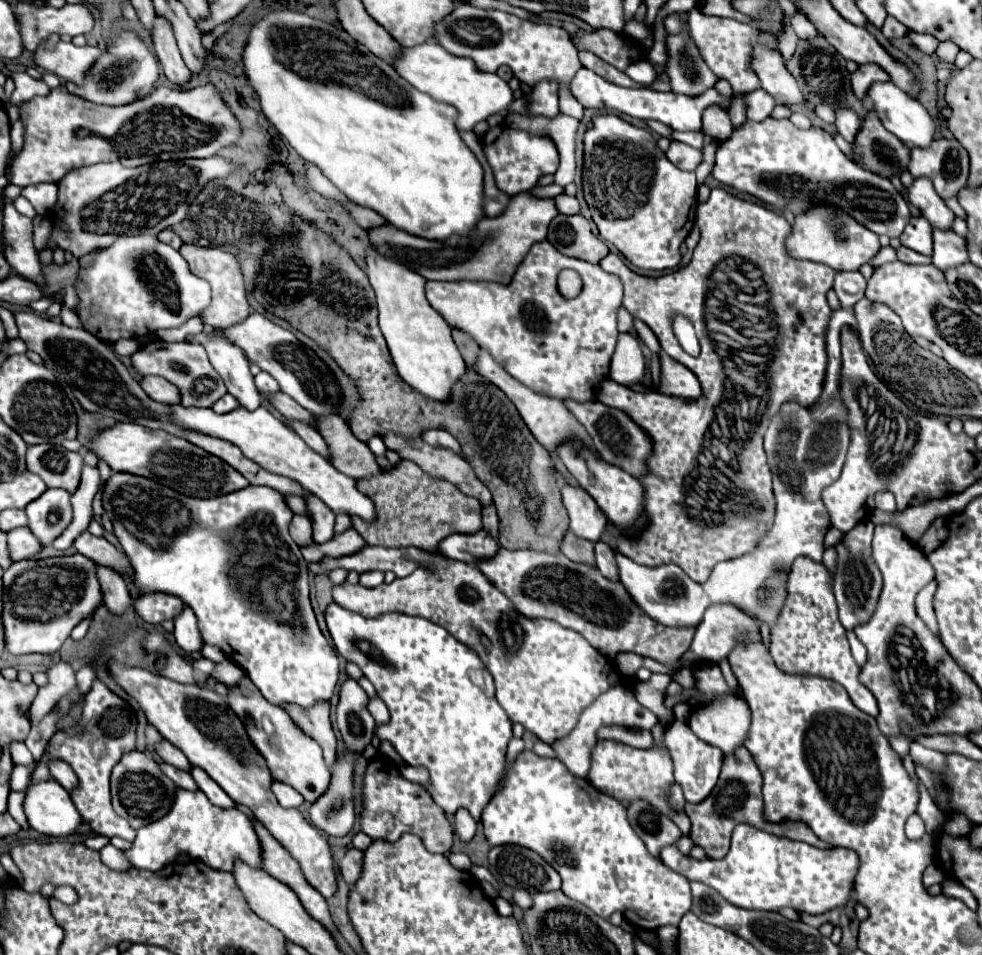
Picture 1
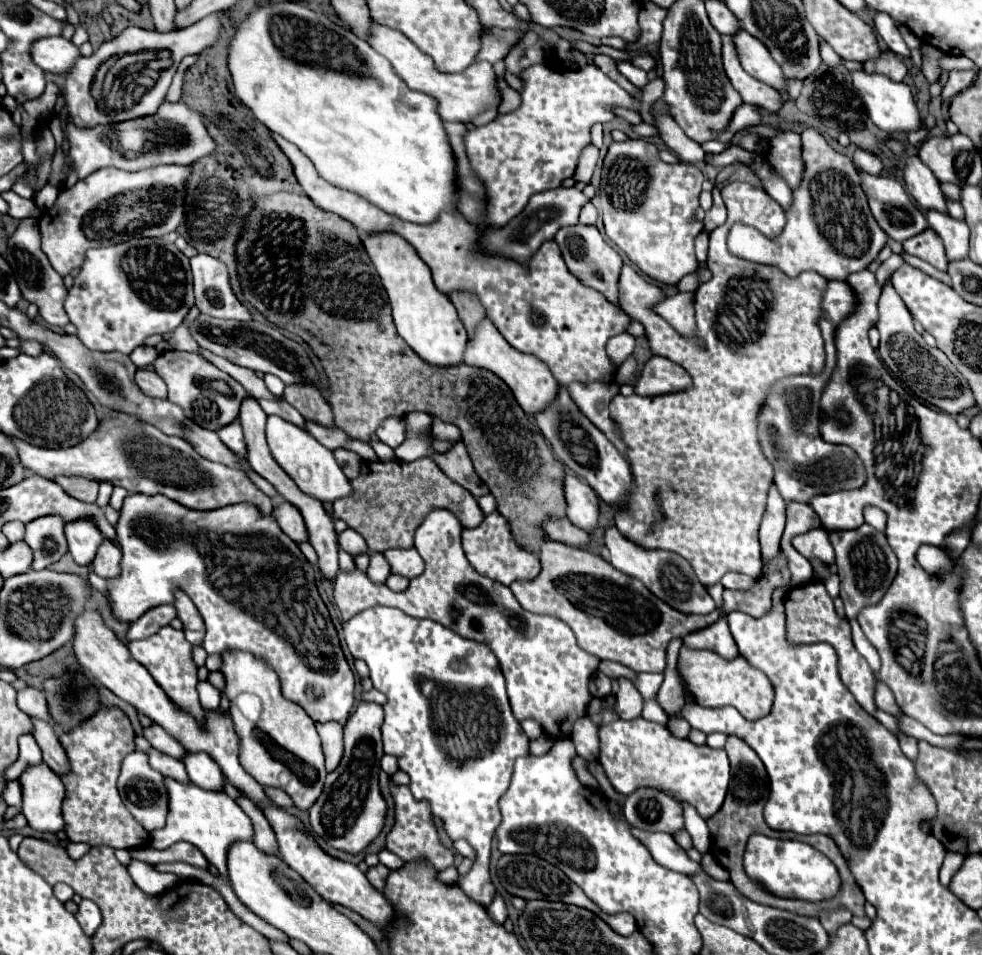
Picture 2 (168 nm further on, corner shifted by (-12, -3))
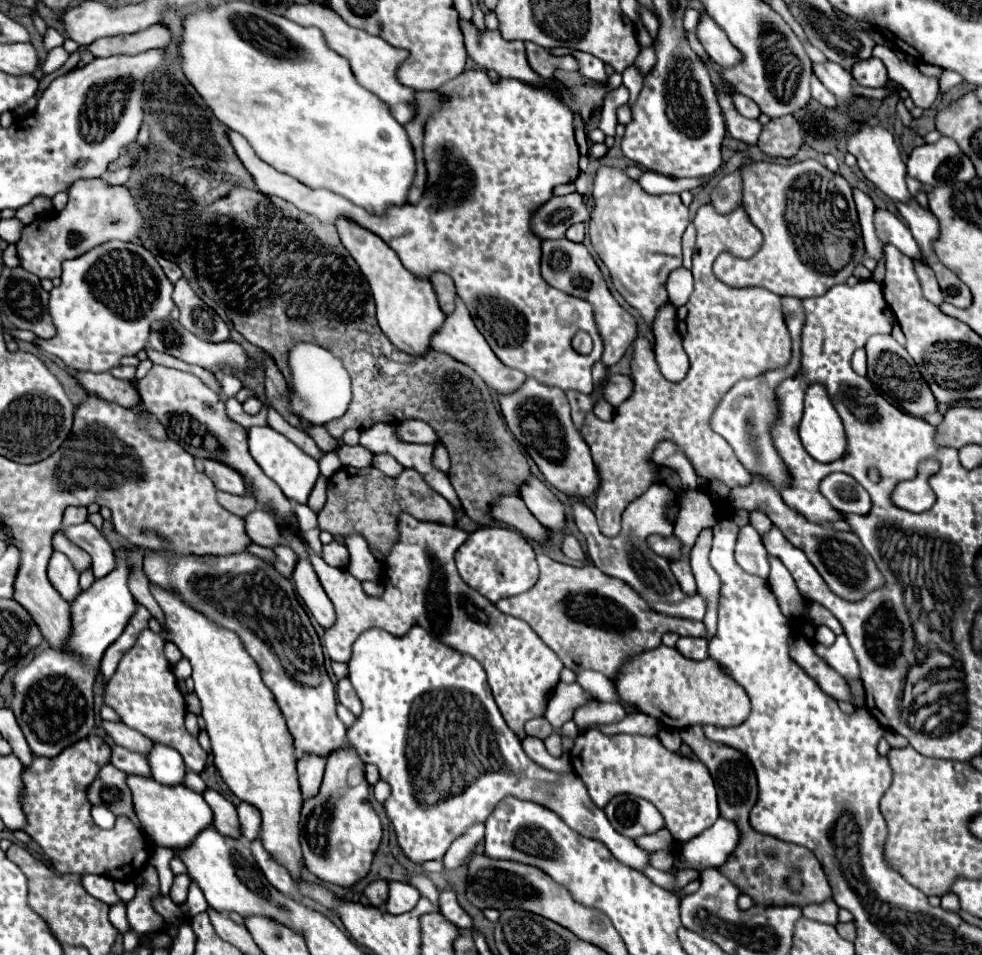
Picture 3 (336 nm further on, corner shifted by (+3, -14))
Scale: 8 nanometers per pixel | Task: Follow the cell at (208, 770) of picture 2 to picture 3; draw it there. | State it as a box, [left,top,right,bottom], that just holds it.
[146,741,186,785]

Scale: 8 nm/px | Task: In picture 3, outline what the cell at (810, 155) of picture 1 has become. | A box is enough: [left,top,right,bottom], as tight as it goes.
[874,209,924,261]

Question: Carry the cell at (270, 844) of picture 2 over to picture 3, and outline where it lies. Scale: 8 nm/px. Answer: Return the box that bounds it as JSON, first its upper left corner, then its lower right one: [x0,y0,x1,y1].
[202,789,240,839]

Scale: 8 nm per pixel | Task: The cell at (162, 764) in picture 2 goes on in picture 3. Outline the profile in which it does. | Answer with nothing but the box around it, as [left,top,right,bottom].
[110,745,150,777]

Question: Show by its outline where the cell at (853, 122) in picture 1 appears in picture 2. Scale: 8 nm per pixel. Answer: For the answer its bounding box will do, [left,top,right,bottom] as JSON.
[853,148,883,174]

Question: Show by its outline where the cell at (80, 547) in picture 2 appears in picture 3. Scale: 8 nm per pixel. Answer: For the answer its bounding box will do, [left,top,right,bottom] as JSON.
[48,551,82,603]

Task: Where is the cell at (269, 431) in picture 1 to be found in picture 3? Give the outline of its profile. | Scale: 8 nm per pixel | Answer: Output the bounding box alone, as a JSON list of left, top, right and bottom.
[248,427,320,503]

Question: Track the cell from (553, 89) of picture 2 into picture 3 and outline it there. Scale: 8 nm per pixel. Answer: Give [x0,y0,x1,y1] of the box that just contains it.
[226,69,604,395]

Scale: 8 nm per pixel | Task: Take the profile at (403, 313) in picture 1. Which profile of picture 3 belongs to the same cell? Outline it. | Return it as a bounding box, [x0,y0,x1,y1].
[336,217,446,355]

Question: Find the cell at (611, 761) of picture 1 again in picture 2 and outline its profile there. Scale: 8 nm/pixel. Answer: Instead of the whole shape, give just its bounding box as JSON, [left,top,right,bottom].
[571,716,599,760]

